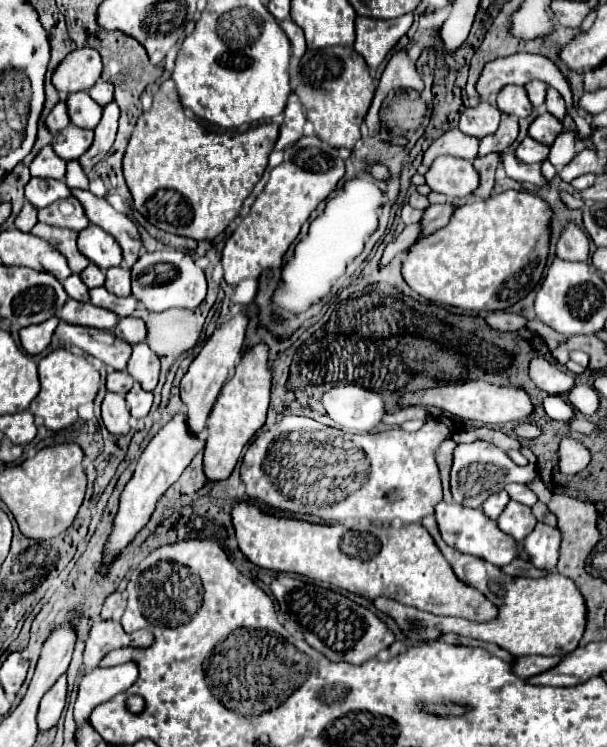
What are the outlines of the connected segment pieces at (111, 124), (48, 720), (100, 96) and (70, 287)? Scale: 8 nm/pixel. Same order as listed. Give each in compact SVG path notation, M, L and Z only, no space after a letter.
M110 102L104 108L102 120L94 128L94 142L92 142L92 146L78 158L80 166L84 168L84 172L90 172L110 152L110 148L114 144L116 130L118 130L118 114L120 114L120 110L118 110L116 102Z
M66 674L56 680L56 684L42 696L40 710L38 710L38 728L48 730L58 724L58 718L66 704L66 692L68 692L68 680Z
M98 80L90 90L88 94L92 96L94 102L98 102L100 106L106 106L110 100L112 100L112 92L114 92L114 86L106 80Z
M70 274L70 278L66 278L66 280L62 282L62 286L64 286L66 294L68 294L70 298L78 300L78 302L86 302L86 300L90 298L90 296L88 296L88 288L86 288L86 284L80 280L78 274Z

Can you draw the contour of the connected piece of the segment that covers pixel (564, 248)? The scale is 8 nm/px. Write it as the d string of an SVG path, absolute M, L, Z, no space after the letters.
M568 222L556 242L556 254L564 260L572 262L586 262L588 260L588 236L582 228Z

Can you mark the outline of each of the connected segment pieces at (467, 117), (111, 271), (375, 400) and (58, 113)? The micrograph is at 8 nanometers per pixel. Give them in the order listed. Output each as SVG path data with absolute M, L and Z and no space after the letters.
M480 102L474 108L468 108L462 118L460 118L460 130L464 134L470 134L478 140L482 140L488 134L494 134L498 130L500 124L500 116L502 112L498 110L498 106L490 104L490 102Z
M108 268L104 288L116 296L130 296L130 272L126 268Z
M356 384L334 386L322 396L328 416L350 432L372 432L384 416L382 398Z
M58 102L58 104L52 108L52 112L46 116L44 124L46 124L46 128L48 128L50 134L56 134L56 132L60 132L62 128L66 128L66 126L70 124L70 118L68 118L68 114L66 114L66 104L64 104L64 102Z

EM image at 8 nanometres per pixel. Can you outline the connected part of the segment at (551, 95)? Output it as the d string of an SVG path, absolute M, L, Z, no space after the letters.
M548 88L546 108L548 108L548 112L552 116L556 116L558 120L564 120L564 116L566 116L566 104L564 104L564 98L554 88Z

